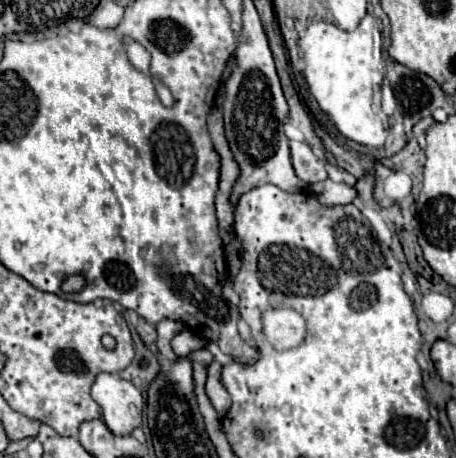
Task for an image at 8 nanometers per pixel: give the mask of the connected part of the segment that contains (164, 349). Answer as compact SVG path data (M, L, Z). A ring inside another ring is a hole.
M164 319L158 324L156 345L160 354L164 354L168 360L176 360L176 354L172 352L170 345L171 339L185 328L181 322L170 319Z

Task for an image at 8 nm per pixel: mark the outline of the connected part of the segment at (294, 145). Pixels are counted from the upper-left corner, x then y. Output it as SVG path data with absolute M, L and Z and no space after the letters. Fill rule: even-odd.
M292 140L290 150L292 150L292 164L294 164L294 170L296 170L296 176L302 182L306 182L310 186L314 182L320 182L320 180L328 178L324 160L318 158L308 144Z

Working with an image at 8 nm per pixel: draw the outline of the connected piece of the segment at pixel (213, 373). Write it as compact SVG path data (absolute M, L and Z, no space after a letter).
M214 362L210 368L208 368L208 382L206 382L206 392L216 408L216 412L220 416L226 414L226 410L230 408L230 394L228 390L224 388L222 380L220 380L220 372L222 372L222 366L218 362Z

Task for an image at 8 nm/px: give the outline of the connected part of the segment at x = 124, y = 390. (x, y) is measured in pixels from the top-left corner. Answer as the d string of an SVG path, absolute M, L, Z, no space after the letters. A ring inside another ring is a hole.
M102 372L96 376L90 394L102 406L102 418L116 436L126 436L142 424L144 400L132 382L116 374Z

